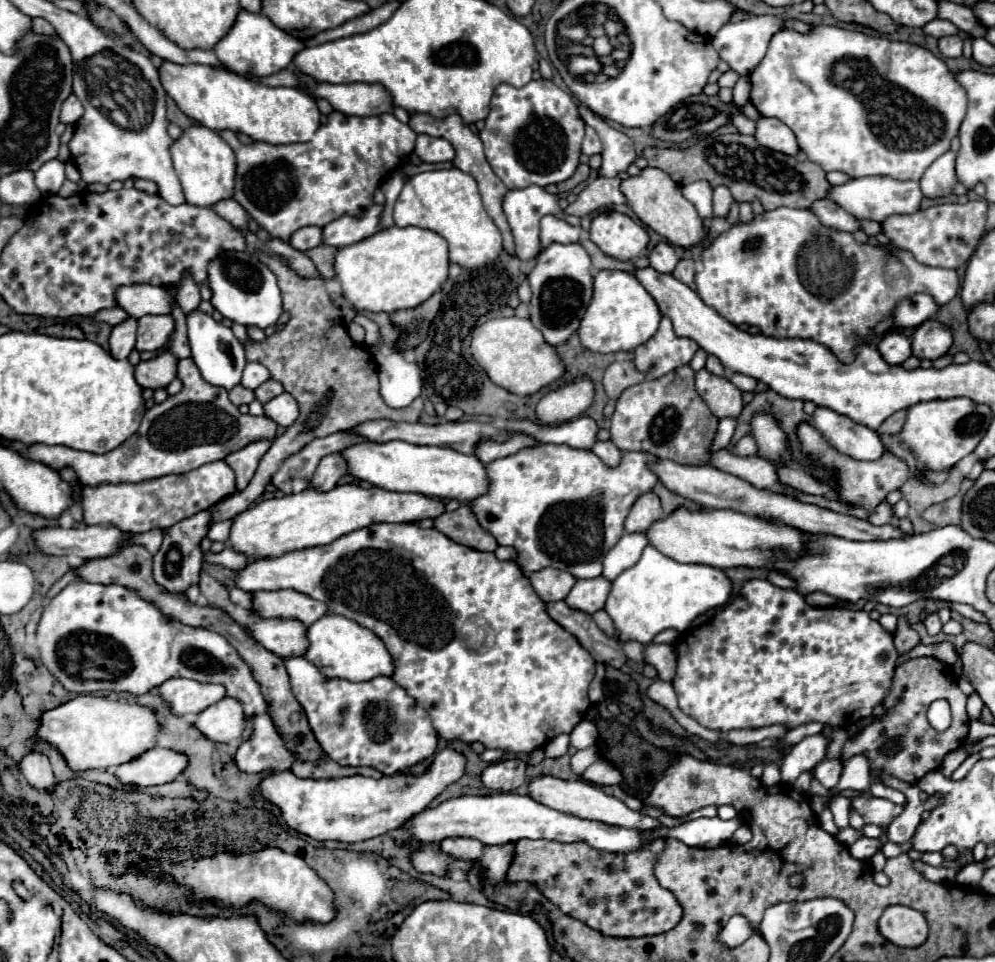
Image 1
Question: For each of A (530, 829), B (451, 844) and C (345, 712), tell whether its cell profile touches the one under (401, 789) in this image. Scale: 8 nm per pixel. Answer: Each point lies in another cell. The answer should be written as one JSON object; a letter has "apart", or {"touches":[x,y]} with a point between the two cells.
{"A":{"touches":[414,816]},"B":"apart","C":{"touches":[394,773]}}

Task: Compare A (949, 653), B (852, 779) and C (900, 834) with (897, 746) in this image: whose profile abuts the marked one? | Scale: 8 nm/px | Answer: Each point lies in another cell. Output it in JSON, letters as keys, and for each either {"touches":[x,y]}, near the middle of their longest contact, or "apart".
{"A":{"touches":[927,656]},"B":{"touches":[866,758]},"C":{"touches":[895,776]}}

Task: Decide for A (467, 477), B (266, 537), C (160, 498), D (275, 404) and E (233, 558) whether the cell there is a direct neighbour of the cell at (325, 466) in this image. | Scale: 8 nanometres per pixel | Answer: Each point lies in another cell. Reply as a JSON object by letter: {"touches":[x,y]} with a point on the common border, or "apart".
{"A":{"touches":[346,461]},"B":{"touches":[323,490]},"C":"apart","D":"apart","E":"apart"}

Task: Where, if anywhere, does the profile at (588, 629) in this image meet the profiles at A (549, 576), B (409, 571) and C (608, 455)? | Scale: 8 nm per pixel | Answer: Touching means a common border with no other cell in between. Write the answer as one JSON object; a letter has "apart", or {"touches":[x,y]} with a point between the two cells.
{"A":{"touches":[555,600]},"B":{"touches":[569,632]},"C":"apart"}

